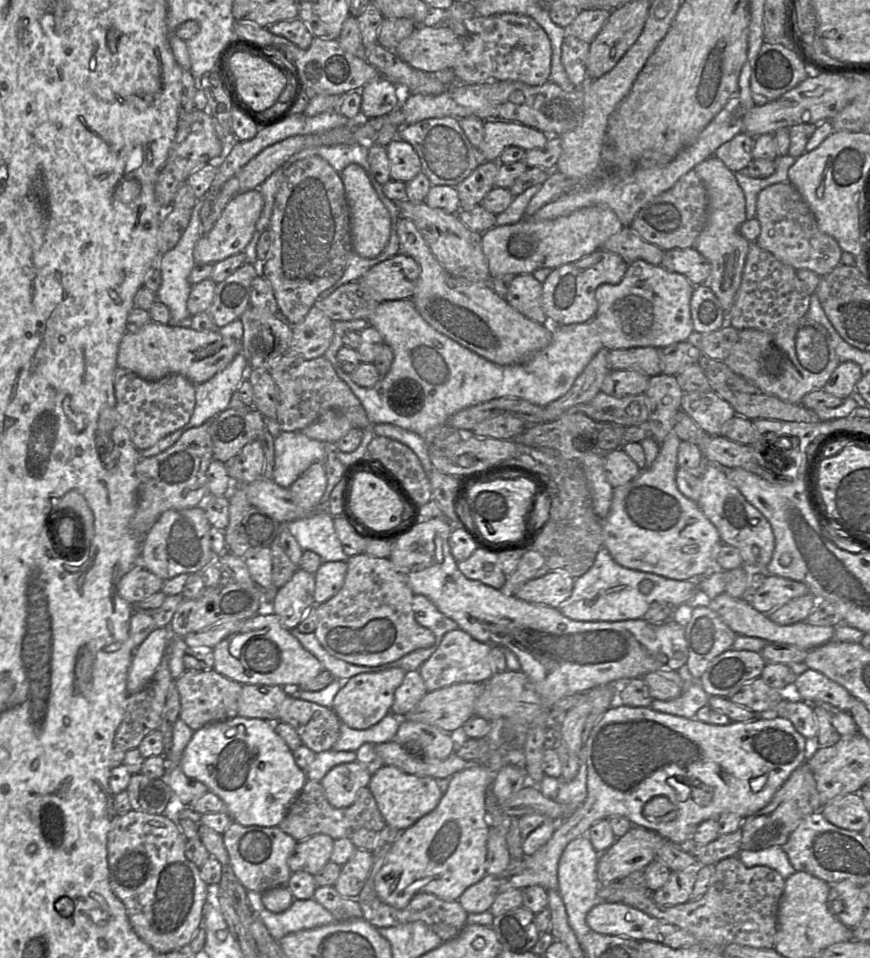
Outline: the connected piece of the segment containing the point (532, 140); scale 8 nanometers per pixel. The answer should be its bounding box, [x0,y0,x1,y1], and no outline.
[479,120,548,162]

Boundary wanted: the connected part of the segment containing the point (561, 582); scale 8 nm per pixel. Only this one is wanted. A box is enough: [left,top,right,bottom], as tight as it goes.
[511,571,575,608]

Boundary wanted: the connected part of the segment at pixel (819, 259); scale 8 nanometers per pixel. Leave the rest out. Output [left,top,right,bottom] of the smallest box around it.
[756,181,842,276]

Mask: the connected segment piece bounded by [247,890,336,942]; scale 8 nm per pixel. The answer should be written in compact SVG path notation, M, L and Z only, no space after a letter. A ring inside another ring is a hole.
M249 890L247 891L247 900L271 937L277 942L289 933L336 922L332 913L314 898L294 899L291 906L281 913L273 913L267 910L262 903L261 893Z

